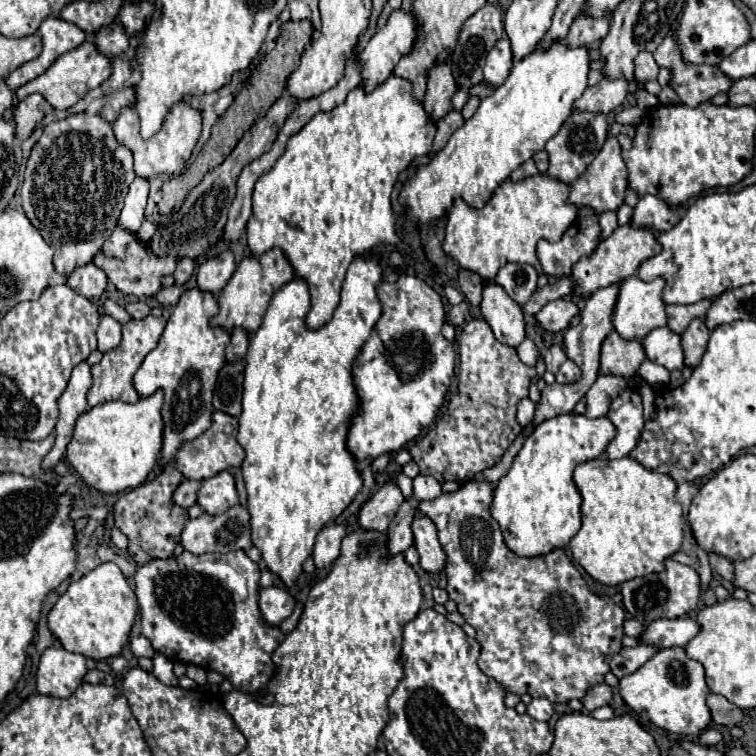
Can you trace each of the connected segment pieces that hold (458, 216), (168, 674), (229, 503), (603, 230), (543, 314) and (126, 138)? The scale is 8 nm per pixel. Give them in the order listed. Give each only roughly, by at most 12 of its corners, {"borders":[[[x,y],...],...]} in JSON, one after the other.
{"borders":[[[506,179],[484,205],[458,199],[444,251],[492,281],[506,263],[542,272],[536,243],[578,217],[568,185]],[[162,653],[152,657],[154,673],[164,685],[178,685],[172,661]],[[222,471],[202,481],[198,505],[220,515],[238,503],[234,477]],[[616,213],[600,215],[600,241],[618,227]],[[568,299],[550,301],[536,313],[536,327],[564,331],[576,313]],[[184,101],[160,131],[140,137],[136,109],[112,123],[134,153],[134,173],[152,179],[182,173],[200,137],[202,117]]]}

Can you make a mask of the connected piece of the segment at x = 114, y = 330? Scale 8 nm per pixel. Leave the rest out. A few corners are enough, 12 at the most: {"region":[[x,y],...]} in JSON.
{"region":[[102,315],[98,349],[102,353],[118,347],[122,325]]}

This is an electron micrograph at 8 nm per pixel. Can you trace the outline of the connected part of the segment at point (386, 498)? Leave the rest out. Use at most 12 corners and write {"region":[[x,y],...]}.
{"region":[[386,483],[358,511],[358,527],[384,533],[404,497]]}

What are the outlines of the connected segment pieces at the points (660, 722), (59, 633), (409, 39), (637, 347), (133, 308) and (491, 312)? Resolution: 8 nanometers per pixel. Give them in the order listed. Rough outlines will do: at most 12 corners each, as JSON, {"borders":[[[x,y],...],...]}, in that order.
{"borders":[[[682,647],[622,677],[632,711],[678,737],[710,725],[704,667]],[[114,563],[48,613],[64,649],[100,661],[130,637],[136,595]],[[394,11],[358,55],[364,93],[410,53],[416,21]],[[612,331],[600,373],[632,377],[646,359],[638,341]],[[144,301],[128,303],[126,309],[134,319],[150,315]],[[486,283],[480,311],[494,337],[518,347],[524,313],[496,283]]]}

